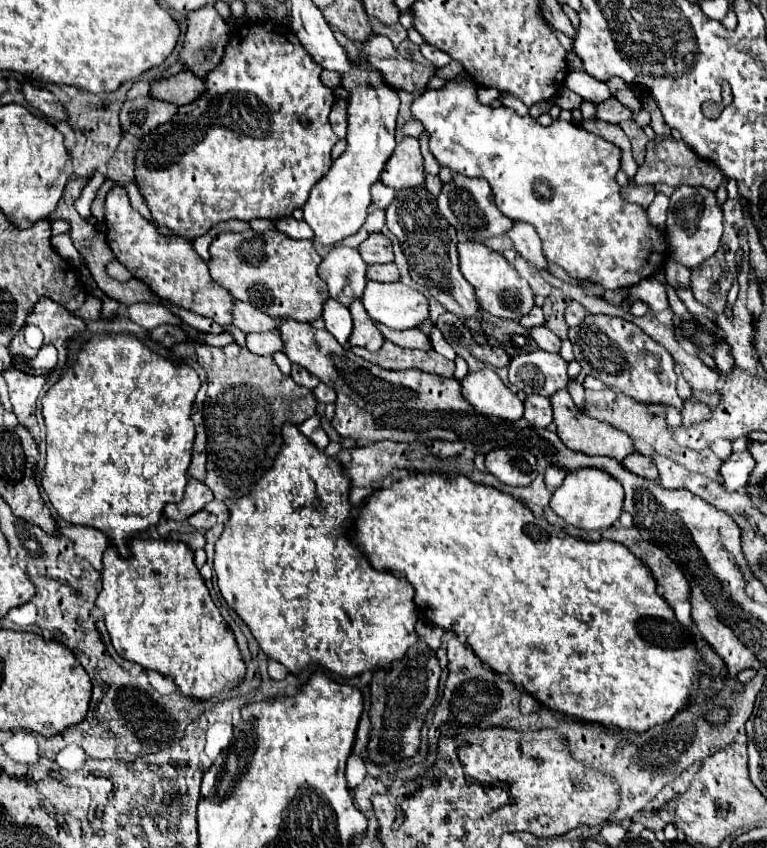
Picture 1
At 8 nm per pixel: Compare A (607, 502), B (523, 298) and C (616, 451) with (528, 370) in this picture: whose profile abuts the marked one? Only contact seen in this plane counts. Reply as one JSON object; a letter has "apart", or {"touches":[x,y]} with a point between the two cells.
{"A":"apart","B":"apart","C":{"touches":[558,392]}}

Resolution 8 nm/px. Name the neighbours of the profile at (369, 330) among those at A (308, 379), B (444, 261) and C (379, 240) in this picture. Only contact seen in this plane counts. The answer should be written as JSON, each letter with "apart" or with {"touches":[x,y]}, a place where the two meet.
{"A":"apart","B":"apart","C":"apart"}

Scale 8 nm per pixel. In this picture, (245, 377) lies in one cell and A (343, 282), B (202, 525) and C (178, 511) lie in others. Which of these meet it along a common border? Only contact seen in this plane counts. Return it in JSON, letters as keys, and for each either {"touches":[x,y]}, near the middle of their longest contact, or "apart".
{"A":"apart","B":{"touches":[210,512]},"C":{"touches":[211,492]}}

